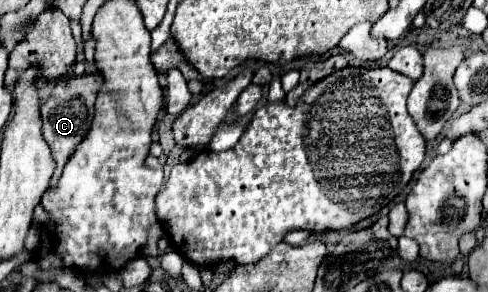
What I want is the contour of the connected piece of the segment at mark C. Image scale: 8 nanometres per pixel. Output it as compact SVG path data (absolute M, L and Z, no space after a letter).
M102 75L70 77L70 79L64 79L64 81L58 81L52 95L42 105L42 111L40 111L42 113L42 137L50 145L52 157L56 161L56 171L52 175L50 189L54 189L58 185L64 163L70 159L70 155L76 151L78 143L82 143L86 133L90 131L90 121L94 117L94 103L96 103L96 97L98 97L98 91L102 89L102 85L104 85Z

